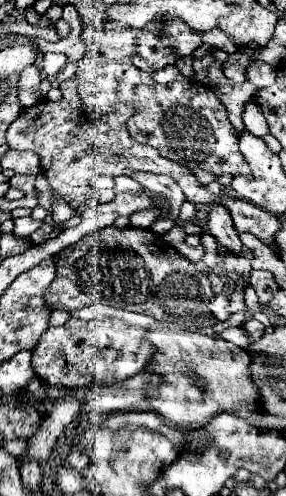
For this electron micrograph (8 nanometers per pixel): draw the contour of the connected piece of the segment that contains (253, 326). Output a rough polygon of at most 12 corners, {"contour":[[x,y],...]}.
{"contour":[[248,319],[244,329],[253,341],[258,341],[265,326],[256,319]]}

